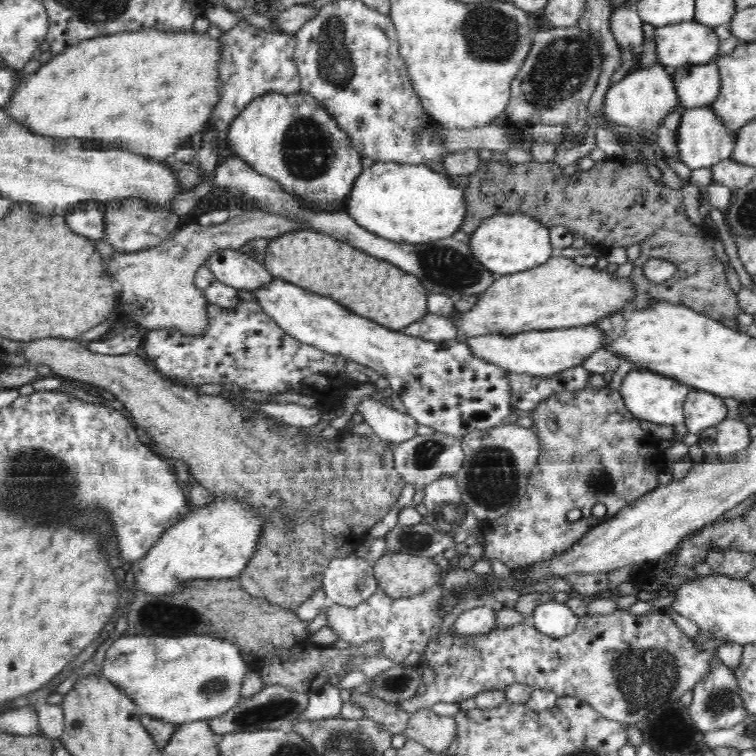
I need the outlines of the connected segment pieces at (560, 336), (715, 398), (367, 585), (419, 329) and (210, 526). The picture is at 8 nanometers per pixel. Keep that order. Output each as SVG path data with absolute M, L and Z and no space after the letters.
M598 326L560 327L550 330L530 330L518 334L484 334L467 338L473 354L486 362L497 363L511 374L528 373L534 376L550 376L562 370L578 366L586 357L592 356L600 348L605 348L606 333Z
M691 389L684 403L687 432L698 435L702 430L726 419L724 398L710 391Z
M353 555L332 560L323 572L323 592L331 604L356 607L368 600L378 586L373 562Z
M429 312L421 321L413 322L412 325L408 325L400 331L414 338L442 342L442 340L456 338L456 330L454 321L448 315Z
M215 498L214 502L204 508L193 508L188 517L182 518L176 525L166 529L166 534L140 560L131 562L136 584L144 594L163 595L178 592L186 581L226 579L238 576L250 562L254 554L254 538L258 538L258 522L242 510L242 506L234 506L234 502L222 502Z

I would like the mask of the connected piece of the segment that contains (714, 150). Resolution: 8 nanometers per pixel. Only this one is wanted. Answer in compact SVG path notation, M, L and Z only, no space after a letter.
M709 105L684 108L678 128L678 160L691 170L711 167L717 162L730 159L737 145L737 132L722 121Z

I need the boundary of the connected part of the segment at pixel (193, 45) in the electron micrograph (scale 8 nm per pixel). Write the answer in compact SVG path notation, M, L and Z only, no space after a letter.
M194 29L189 33L136 30L90 38L63 50L36 73L21 78L5 108L10 118L39 137L94 140L96 148L134 150L134 154L169 160L184 142L202 132L212 116L219 86L216 66L220 54L218 38L198 34Z

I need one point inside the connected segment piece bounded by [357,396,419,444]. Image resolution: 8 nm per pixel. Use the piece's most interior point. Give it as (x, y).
(390, 425)

